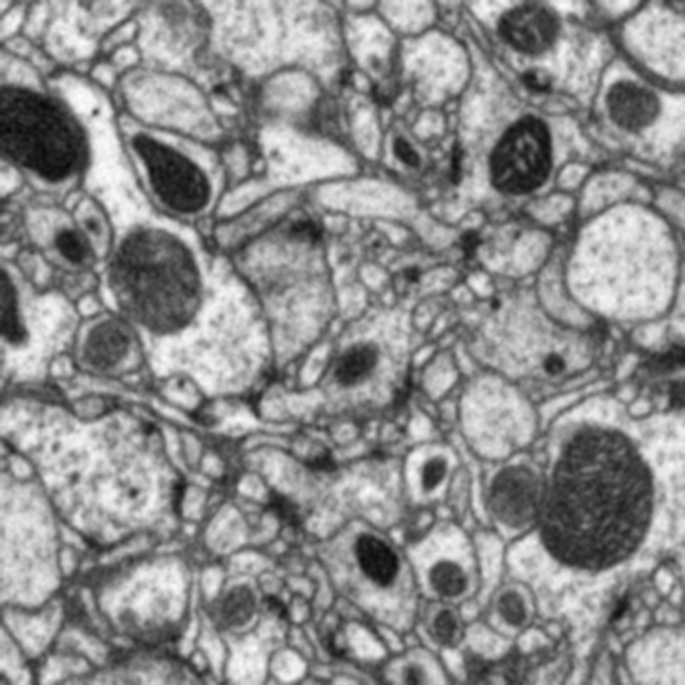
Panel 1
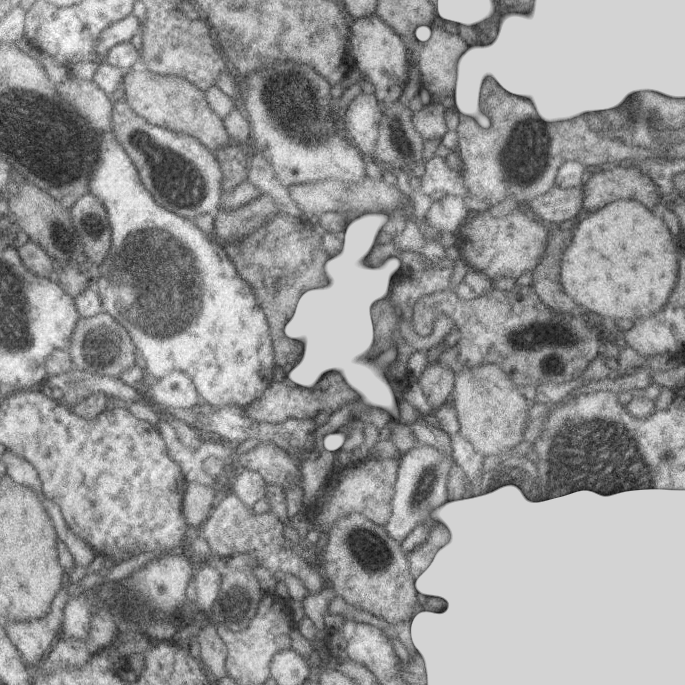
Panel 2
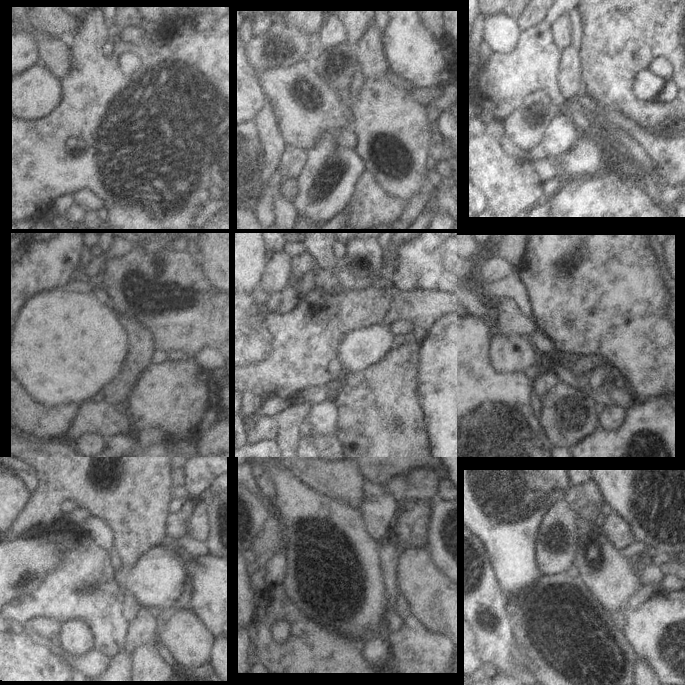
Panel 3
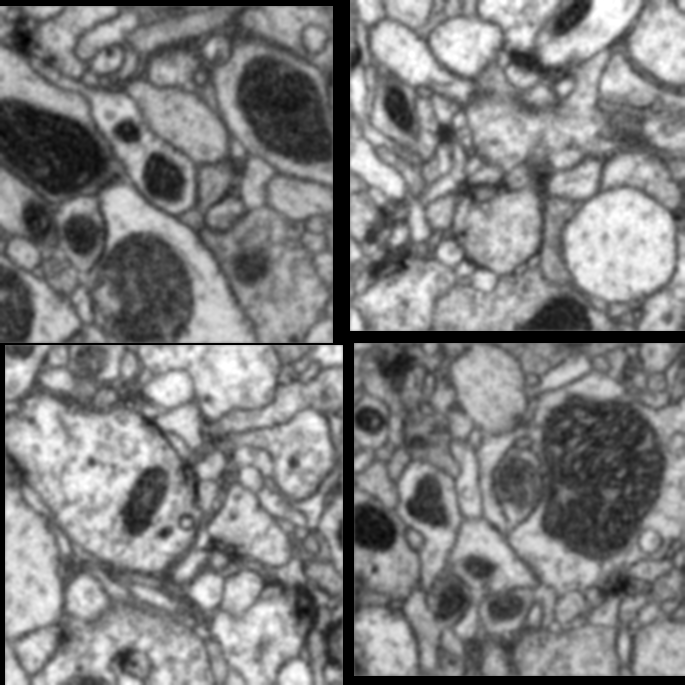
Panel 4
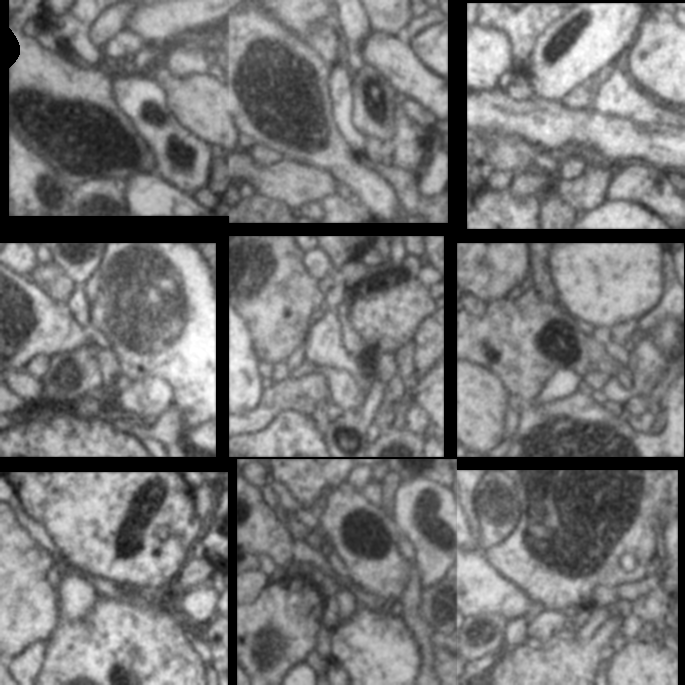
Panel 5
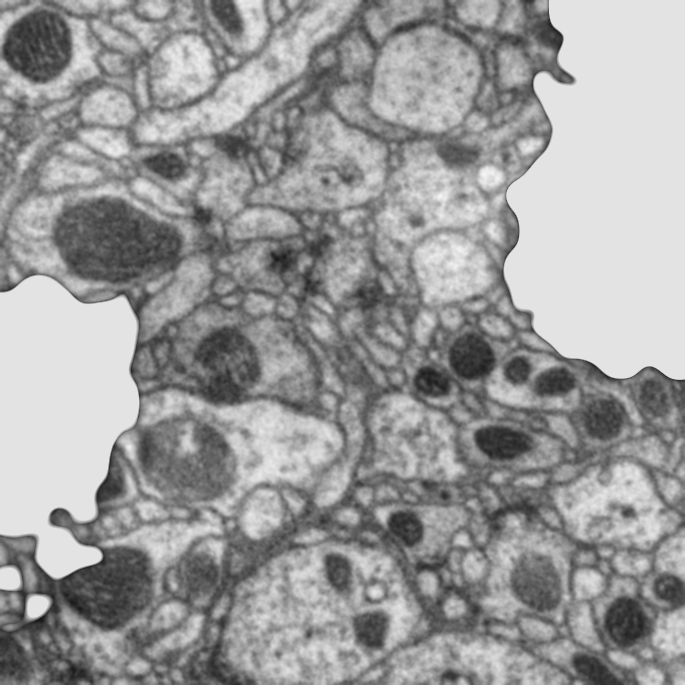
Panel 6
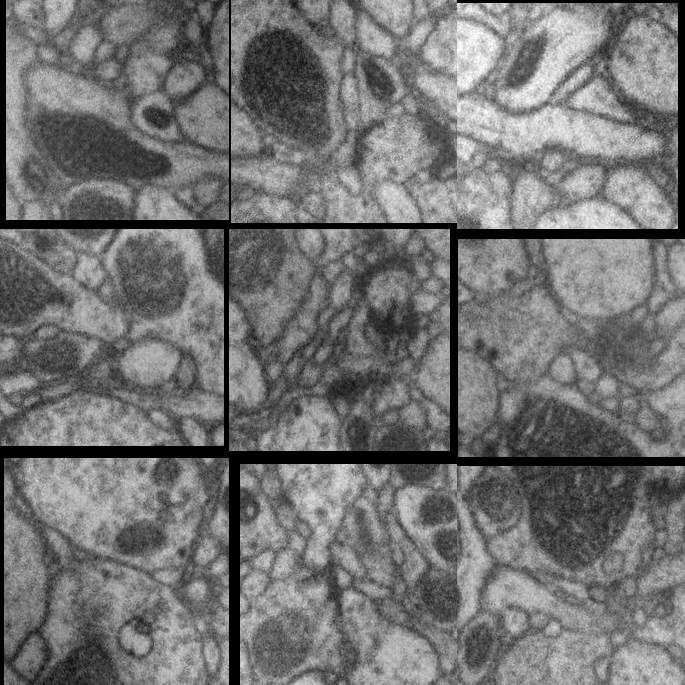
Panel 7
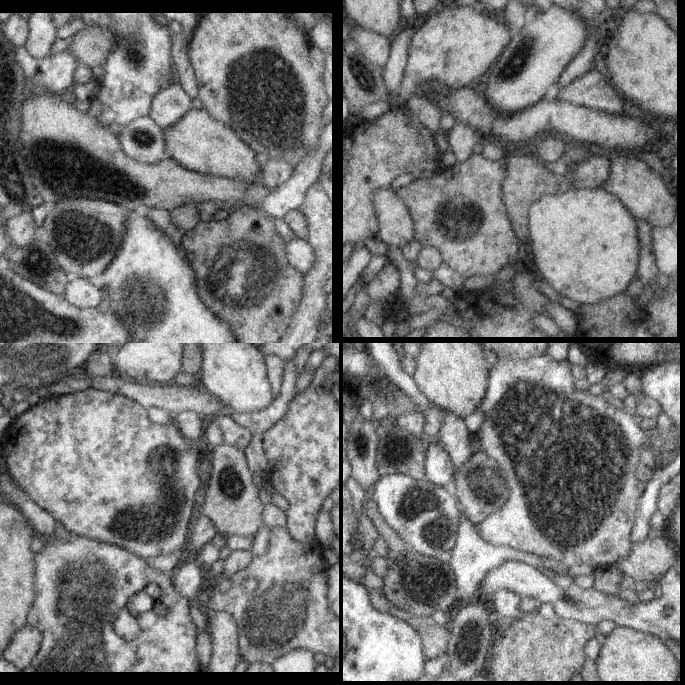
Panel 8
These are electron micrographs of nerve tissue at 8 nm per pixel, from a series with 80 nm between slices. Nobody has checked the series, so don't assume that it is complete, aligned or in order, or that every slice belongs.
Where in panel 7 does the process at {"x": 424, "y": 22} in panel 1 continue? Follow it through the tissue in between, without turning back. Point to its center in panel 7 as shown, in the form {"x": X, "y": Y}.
{"x": 393, "y": 7}

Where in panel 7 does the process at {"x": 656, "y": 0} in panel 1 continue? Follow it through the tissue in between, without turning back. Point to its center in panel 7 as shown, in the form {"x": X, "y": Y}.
{"x": 653, "y": 68}

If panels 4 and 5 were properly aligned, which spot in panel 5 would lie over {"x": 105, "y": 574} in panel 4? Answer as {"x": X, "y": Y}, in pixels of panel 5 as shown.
{"x": 101, "y": 587}

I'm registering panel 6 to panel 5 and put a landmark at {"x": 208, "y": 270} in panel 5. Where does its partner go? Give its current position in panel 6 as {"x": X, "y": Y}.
{"x": 201, "y": 389}

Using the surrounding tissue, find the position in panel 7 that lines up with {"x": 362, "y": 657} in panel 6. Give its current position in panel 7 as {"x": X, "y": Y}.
{"x": 105, "y": 546}

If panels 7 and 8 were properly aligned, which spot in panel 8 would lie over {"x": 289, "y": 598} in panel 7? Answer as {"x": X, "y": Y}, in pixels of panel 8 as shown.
{"x": 274, "y": 578}

